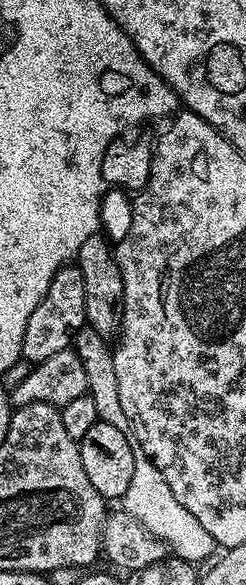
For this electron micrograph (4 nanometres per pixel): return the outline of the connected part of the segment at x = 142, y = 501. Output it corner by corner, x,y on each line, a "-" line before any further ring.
131,439
131,454
135,454
135,474
131,474
131,486
127,486
127,494
123,498
124,511
155,534
155,538
162,540
176,559
190,562
207,559
215,551
211,534
203,530
202,524
184,506
179,506
175,494
171,494
171,486
167,486
167,478
159,474
151,458
143,454
143,446
134,439

